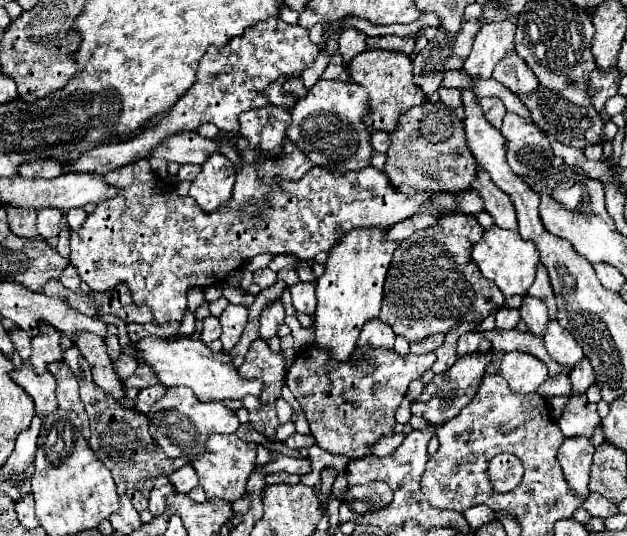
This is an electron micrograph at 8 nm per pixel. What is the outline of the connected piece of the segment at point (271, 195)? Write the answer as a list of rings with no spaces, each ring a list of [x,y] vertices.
[[[256,107],[252,111],[244,111],[240,115],[240,127],[232,133],[234,139],[248,139],[248,147],[238,151],[240,167],[236,173],[236,183],[232,191],[232,199],[220,211],[208,215],[202,211],[192,197],[182,197],[176,189],[166,187],[152,171],[148,159],[140,159],[140,163],[132,163],[132,167],[124,167],[124,171],[110,171],[104,175],[104,183],[108,181],[118,189],[112,199],[104,199],[96,205],[96,209],[88,215],[82,223],[80,231],[70,229],[70,263],[78,269],[82,281],[88,283],[94,291],[112,291],[118,283],[124,283],[130,289],[132,301],[136,305],[148,305],[154,313],[154,323],[162,325],[168,321],[182,321],[188,309],[186,295],[192,287],[206,289],[210,285],[226,281],[228,273],[240,269],[242,263],[252,259],[258,253],[286,253],[298,259],[310,261],[320,251],[330,251],[338,239],[342,239],[350,229],[358,227],[392,227],[398,221],[404,221],[422,211],[436,211],[440,207],[454,209],[454,213],[472,213],[476,215],[482,211],[484,203],[474,189],[466,189],[460,193],[424,193],[418,191],[414,197],[406,197],[388,183],[378,169],[366,167],[364,171],[346,171],[344,175],[336,175],[336,171],[328,169],[310,169],[302,179],[282,179],[272,183],[262,183],[258,177],[258,163],[256,163],[256,149],[260,147],[260,155],[264,159],[274,159],[282,155],[284,141],[288,139],[286,129],[290,123],[290,111],[284,107]]]

